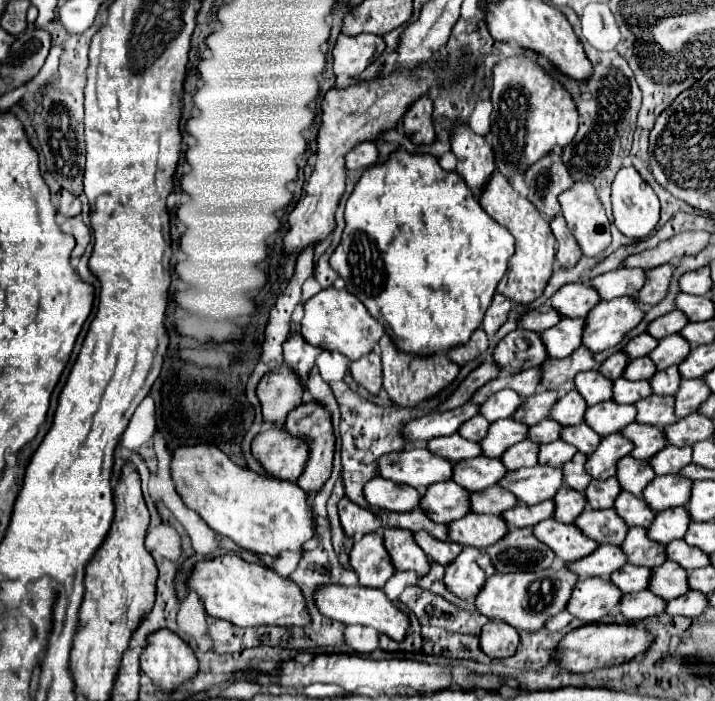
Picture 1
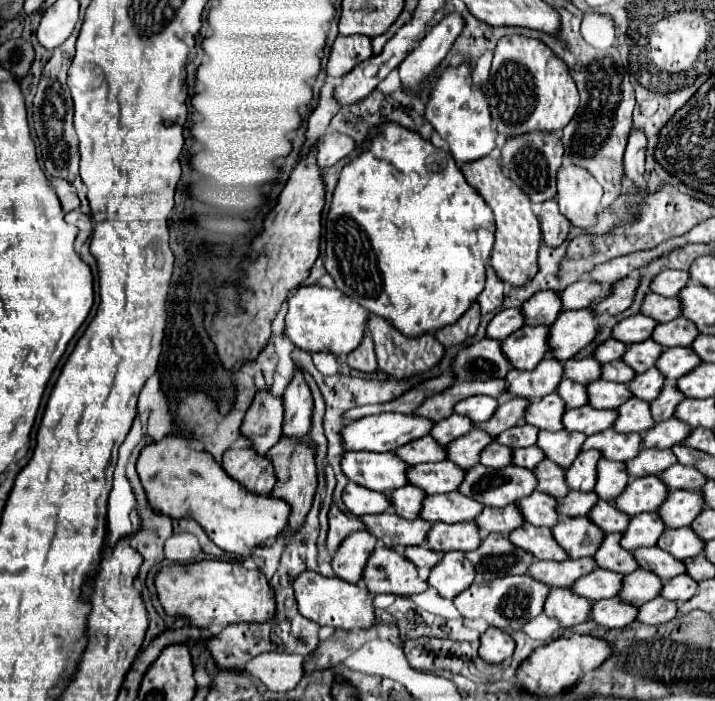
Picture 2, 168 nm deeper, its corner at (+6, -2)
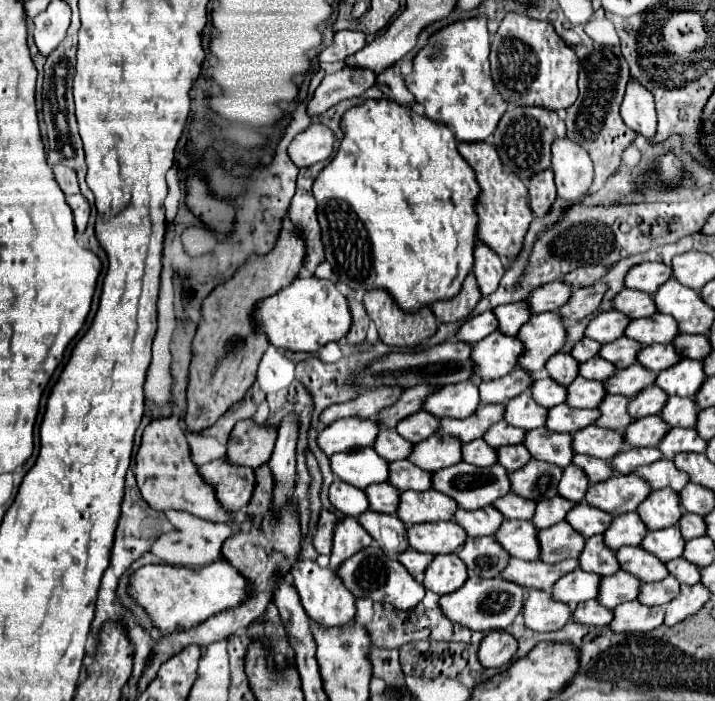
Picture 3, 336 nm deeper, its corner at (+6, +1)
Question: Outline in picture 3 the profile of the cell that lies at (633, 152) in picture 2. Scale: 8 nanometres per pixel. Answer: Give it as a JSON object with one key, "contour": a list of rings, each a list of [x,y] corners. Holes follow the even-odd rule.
{"contour":[[[629,81],[627,93],[621,105],[621,117],[625,119],[625,125],[629,129],[643,135],[645,139],[655,137],[657,117],[655,117],[653,95],[649,95],[649,91],[645,91],[645,87],[641,87],[635,81]]]}

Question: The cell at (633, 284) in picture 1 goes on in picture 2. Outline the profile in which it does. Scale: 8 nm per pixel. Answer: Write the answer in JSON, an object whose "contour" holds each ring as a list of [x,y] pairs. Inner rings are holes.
{"contour":[[[589,278],[573,282],[573,286],[567,286],[563,292],[559,292],[563,310],[579,310],[579,308],[591,308],[593,304],[601,302],[605,296],[609,296],[609,290]]]}

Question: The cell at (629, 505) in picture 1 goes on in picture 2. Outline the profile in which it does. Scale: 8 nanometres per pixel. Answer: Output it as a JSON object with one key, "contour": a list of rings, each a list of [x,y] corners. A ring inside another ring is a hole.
{"contour":[[[599,500],[593,506],[593,510],[589,510],[587,518],[593,524],[597,524],[605,534],[609,534],[609,532],[619,532],[621,534],[627,528],[627,524],[629,524],[629,516],[621,514],[615,506],[611,506],[605,500]]]}

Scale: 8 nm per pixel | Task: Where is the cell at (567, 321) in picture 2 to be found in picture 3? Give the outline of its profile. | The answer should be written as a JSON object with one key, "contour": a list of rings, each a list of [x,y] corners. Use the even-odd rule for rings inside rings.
{"contour":[[[541,313],[533,315],[525,327],[517,333],[525,343],[525,353],[519,359],[519,365],[531,373],[545,367],[549,357],[559,353],[567,341],[567,327],[559,313]]]}

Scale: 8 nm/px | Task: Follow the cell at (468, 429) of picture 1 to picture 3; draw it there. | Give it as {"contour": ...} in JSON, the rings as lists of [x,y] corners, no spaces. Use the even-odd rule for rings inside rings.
{"contour":[[[419,411],[417,415],[411,415],[409,419],[403,419],[397,425],[397,433],[403,435],[405,439],[409,439],[411,443],[421,443],[427,437],[435,435],[437,429],[441,427],[441,417],[427,413],[427,411]]]}

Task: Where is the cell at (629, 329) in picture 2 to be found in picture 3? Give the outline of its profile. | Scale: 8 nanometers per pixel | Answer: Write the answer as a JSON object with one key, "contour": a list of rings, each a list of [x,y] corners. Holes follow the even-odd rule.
{"contour":[[[607,311],[607,313],[599,313],[587,327],[585,337],[597,339],[599,343],[611,343],[619,337],[625,335],[627,325],[631,323],[631,319],[619,311]]]}

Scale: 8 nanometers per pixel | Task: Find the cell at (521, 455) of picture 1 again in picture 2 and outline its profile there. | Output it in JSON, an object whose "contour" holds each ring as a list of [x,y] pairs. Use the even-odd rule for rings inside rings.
{"contour":[[[491,442],[489,446],[485,446],[485,450],[479,456],[479,462],[483,466],[489,468],[501,468],[501,466],[509,466],[511,464],[511,448],[501,446],[497,442]]]}

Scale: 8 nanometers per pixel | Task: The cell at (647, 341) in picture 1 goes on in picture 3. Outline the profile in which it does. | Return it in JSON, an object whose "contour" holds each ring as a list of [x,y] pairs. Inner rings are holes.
{"contour":[[[585,337],[585,339],[581,339],[581,341],[573,347],[571,355],[577,357],[579,363],[585,363],[585,361],[597,357],[597,355],[599,355],[599,349],[601,349],[601,343],[599,343],[599,341]]]}

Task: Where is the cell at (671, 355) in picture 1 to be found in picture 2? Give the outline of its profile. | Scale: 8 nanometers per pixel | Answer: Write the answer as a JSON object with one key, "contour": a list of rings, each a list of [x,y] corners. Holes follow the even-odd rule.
{"contour":[[[649,338],[649,340],[639,342],[639,344],[629,344],[621,360],[625,364],[629,364],[637,374],[643,374],[645,370],[649,370],[657,362],[661,352],[663,352],[663,348],[657,346],[657,342],[653,342]]]}

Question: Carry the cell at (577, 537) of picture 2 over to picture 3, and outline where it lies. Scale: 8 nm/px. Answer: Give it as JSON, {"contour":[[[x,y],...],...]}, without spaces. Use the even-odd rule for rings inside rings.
{"contour":[[[567,521],[555,523],[553,527],[539,531],[541,561],[559,563],[569,557],[579,557],[585,547],[585,537],[575,531]]]}

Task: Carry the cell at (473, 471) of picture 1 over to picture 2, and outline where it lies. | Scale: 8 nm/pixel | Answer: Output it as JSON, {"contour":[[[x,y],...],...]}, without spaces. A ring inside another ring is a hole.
{"contour":[[[441,460],[433,464],[411,466],[407,472],[407,482],[421,488],[425,494],[441,494],[457,490],[457,486],[463,482],[463,476],[465,470],[449,460]]]}

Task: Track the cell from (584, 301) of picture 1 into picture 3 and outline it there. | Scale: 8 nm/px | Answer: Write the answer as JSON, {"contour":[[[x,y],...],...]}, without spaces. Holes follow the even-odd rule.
{"contour":[[[517,301],[517,303],[509,303],[509,305],[497,307],[495,315],[499,319],[499,331],[501,333],[505,333],[505,335],[517,335],[519,329],[529,321],[529,317],[533,313],[529,311],[529,303]]]}

